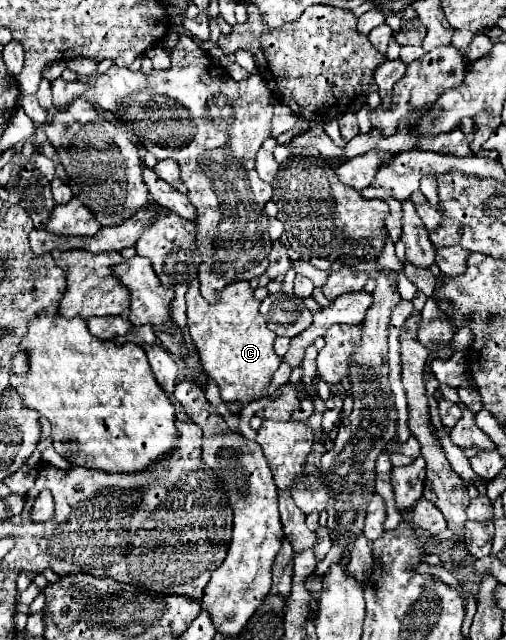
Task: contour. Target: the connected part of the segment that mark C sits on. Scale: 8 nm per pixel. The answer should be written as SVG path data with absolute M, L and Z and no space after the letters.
M198 278L192 280L190 284L186 293L187 326L190 337L200 353L202 367L218 383L224 403L238 401L240 405L248 405L250 401L254 401L258 397L258 393L262 389L266 389L270 385L272 373L280 367L280 357L274 353L276 333L268 329L266 319L260 315L260 311L258 311L260 301L254 299L254 291L248 285L248 281L238 281L238 283L226 285L218 295L218 303L208 303L202 299Z

